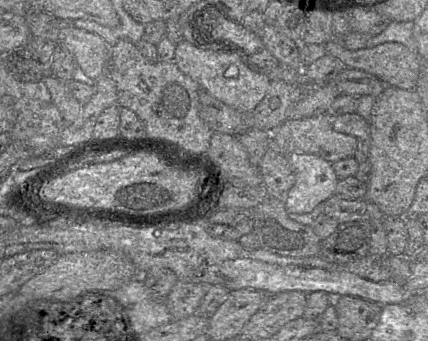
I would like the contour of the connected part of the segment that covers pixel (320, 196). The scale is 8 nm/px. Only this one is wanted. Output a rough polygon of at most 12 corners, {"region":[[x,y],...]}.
{"region":[[312,154],[287,157],[295,176],[288,214],[309,213],[335,194],[333,163]]}

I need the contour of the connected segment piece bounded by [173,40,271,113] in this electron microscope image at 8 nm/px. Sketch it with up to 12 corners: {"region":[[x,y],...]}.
{"region":[[183,40],[173,61],[202,91],[240,113],[269,77],[244,56]]}

